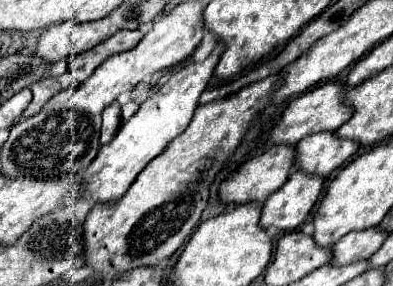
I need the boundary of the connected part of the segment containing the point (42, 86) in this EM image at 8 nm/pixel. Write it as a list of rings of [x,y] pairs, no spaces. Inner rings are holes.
[[[70,71],[64,73],[64,75],[60,75],[60,77],[48,77],[44,81],[32,83],[30,85],[30,89],[32,89],[32,101],[24,109],[22,119],[28,119],[28,117],[36,115],[44,107],[44,103],[48,103],[48,99],[52,99],[56,93],[60,93],[66,87],[72,87],[72,85],[74,85],[74,75],[70,75]]]

